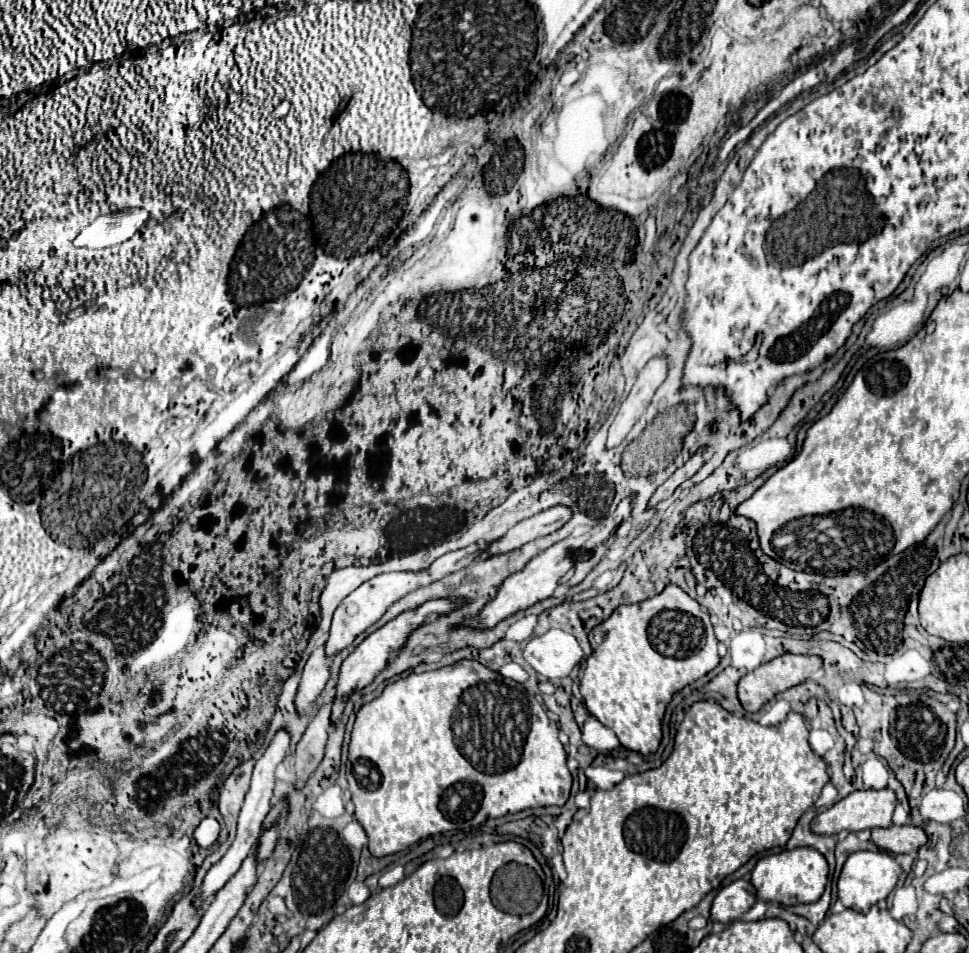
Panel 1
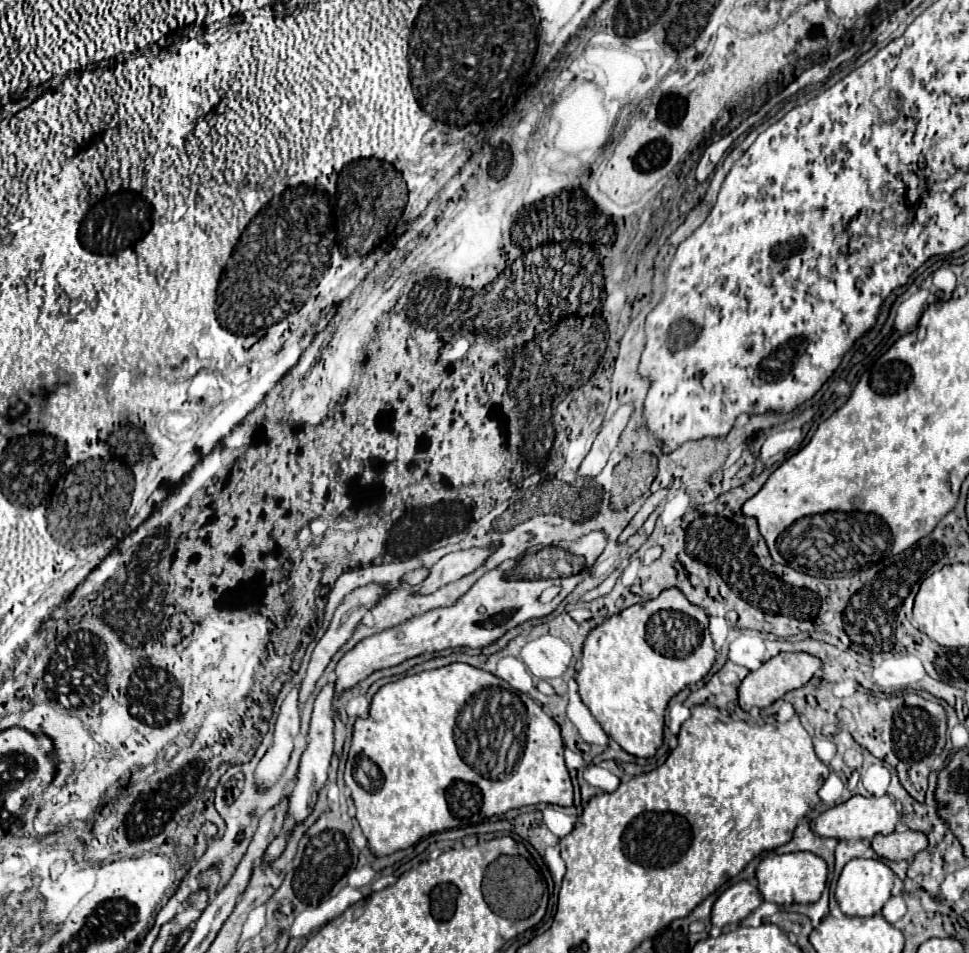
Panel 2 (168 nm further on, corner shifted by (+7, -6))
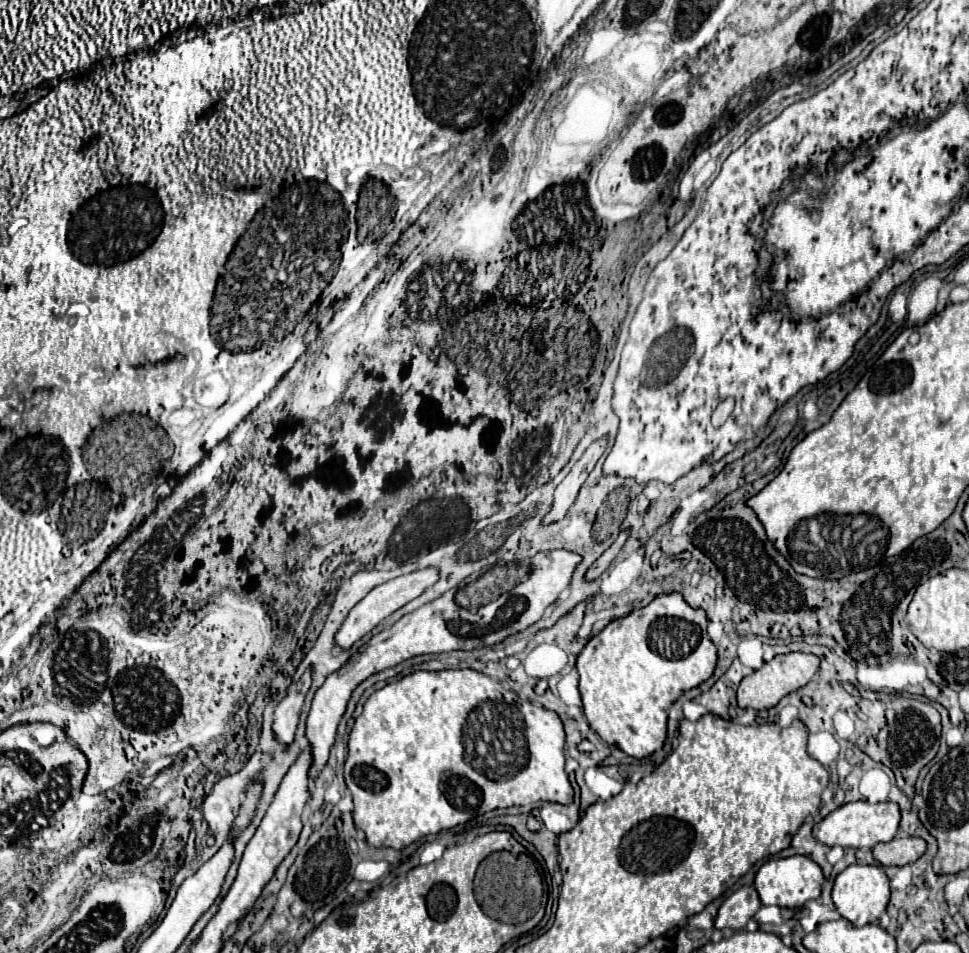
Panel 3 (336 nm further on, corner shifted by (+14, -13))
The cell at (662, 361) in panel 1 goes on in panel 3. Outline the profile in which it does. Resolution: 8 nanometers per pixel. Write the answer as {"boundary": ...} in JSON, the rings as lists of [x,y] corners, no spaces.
{"boundary":[[[600,438],[596,440],[594,444],[588,446],[588,450],[582,454],[582,458],[574,464],[574,468],[570,470],[570,474],[558,484],[556,492],[554,492],[554,504],[552,504],[552,510],[546,514],[544,518],[544,524],[550,524],[550,522],[556,522],[560,518],[566,516],[566,512],[570,510],[570,506],[574,504],[582,484],[586,482],[588,474],[594,470],[596,462],[600,460],[600,456],[604,454],[606,450],[606,438]]]}

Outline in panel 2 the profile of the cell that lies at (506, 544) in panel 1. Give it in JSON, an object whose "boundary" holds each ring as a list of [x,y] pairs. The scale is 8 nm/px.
{"boundary":[[[465,549],[465,551],[455,551],[445,557],[441,557],[433,567],[429,567],[429,575],[421,581],[417,593],[433,593],[439,587],[461,579],[463,575],[469,575],[475,571],[483,561],[489,557],[493,549]]]}

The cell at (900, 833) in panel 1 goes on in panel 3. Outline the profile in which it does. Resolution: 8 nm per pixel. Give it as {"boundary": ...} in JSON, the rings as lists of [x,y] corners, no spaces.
{"boundary":[[[899,830],[890,842],[876,844],[872,848],[874,860],[882,866],[906,866],[916,862],[926,852],[926,842]]]}

